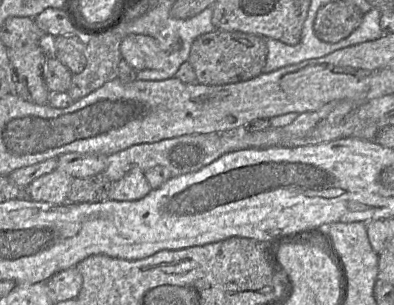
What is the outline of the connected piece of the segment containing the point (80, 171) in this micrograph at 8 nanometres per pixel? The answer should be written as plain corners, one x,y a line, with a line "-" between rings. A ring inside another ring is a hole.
66,153
57,158
57,168
72,178
87,178
103,173
106,155

